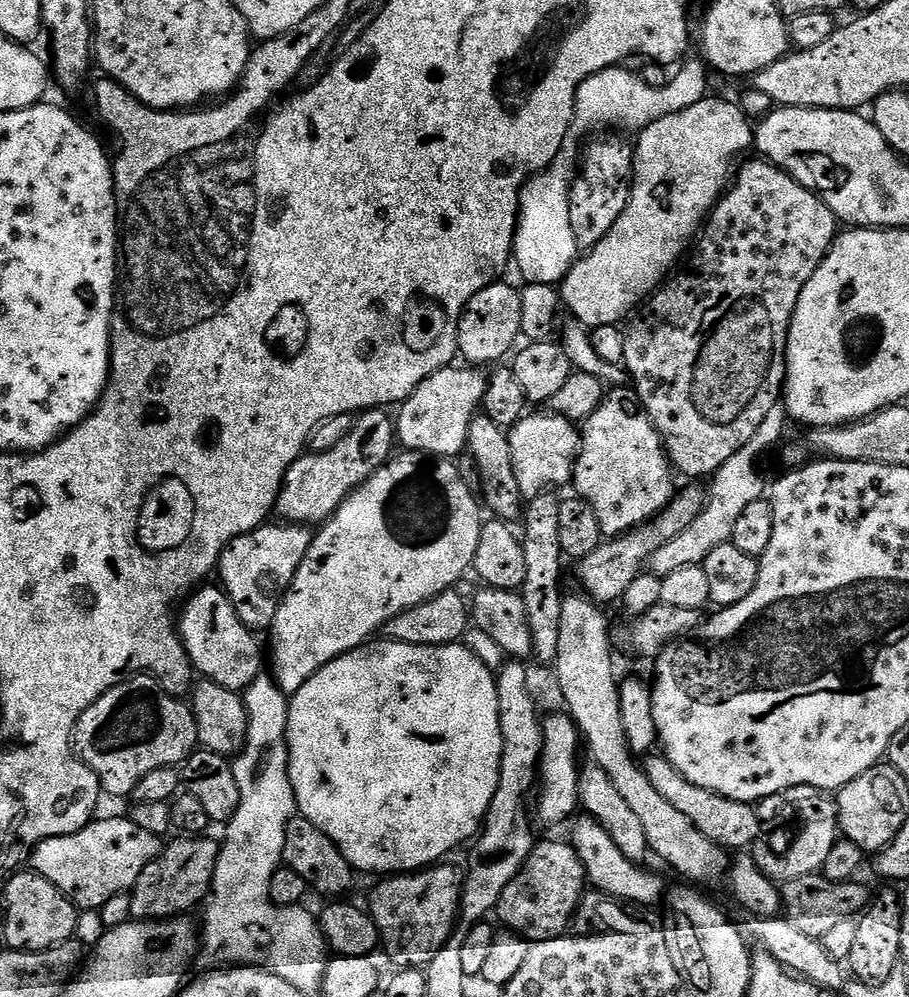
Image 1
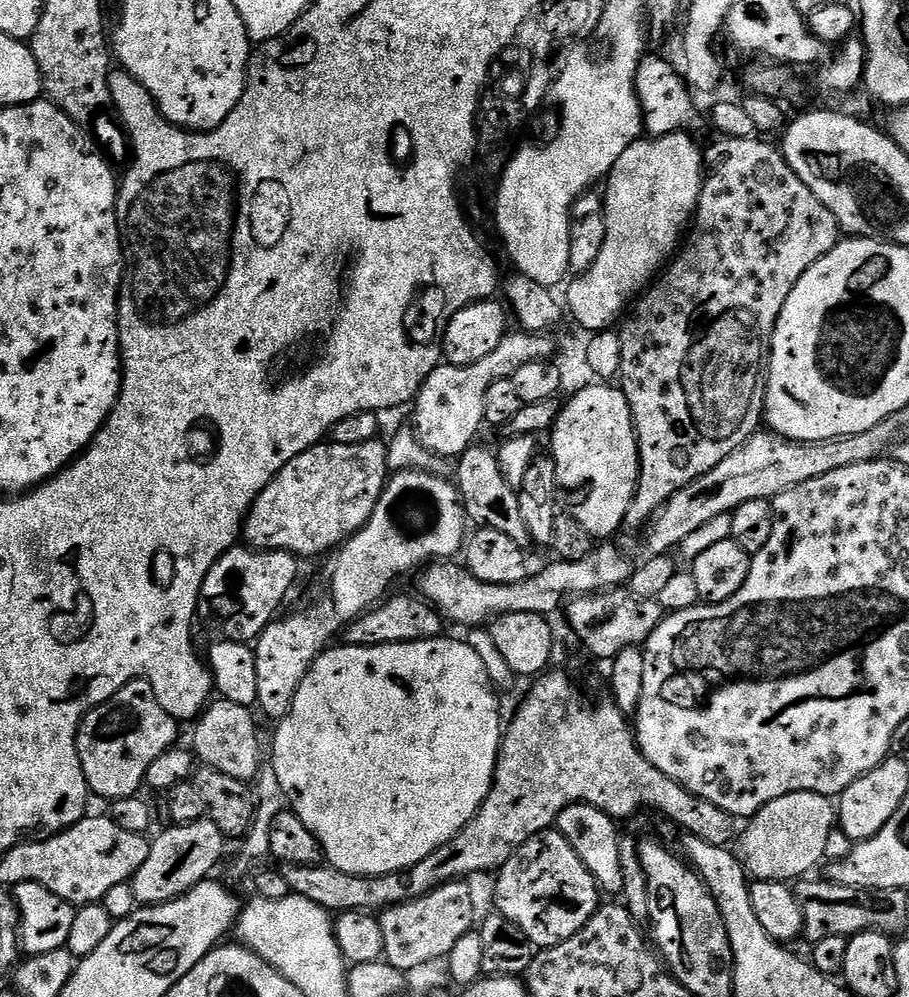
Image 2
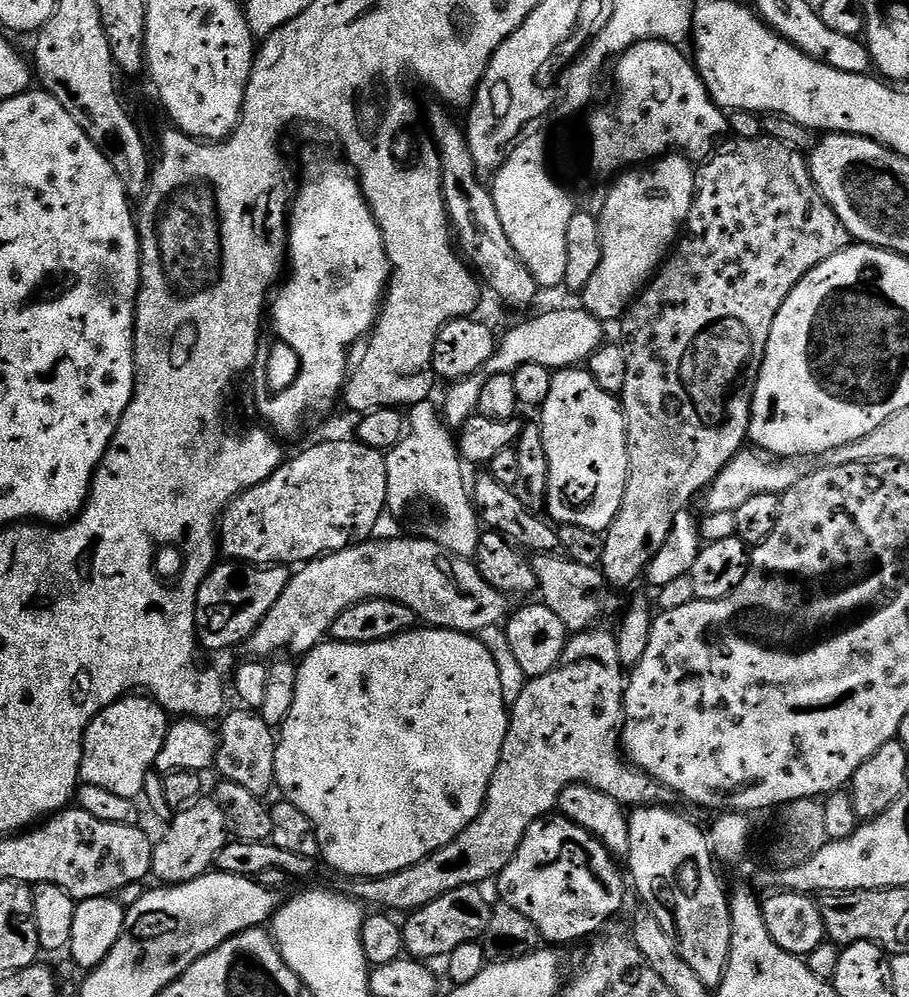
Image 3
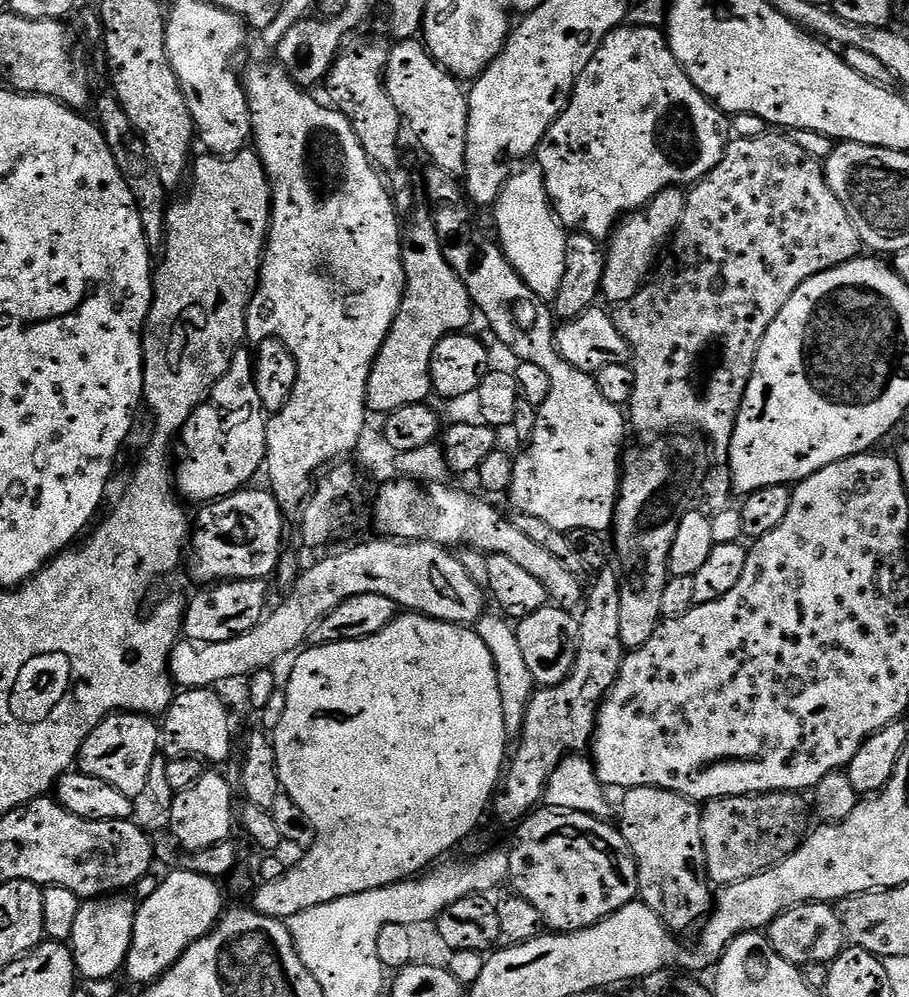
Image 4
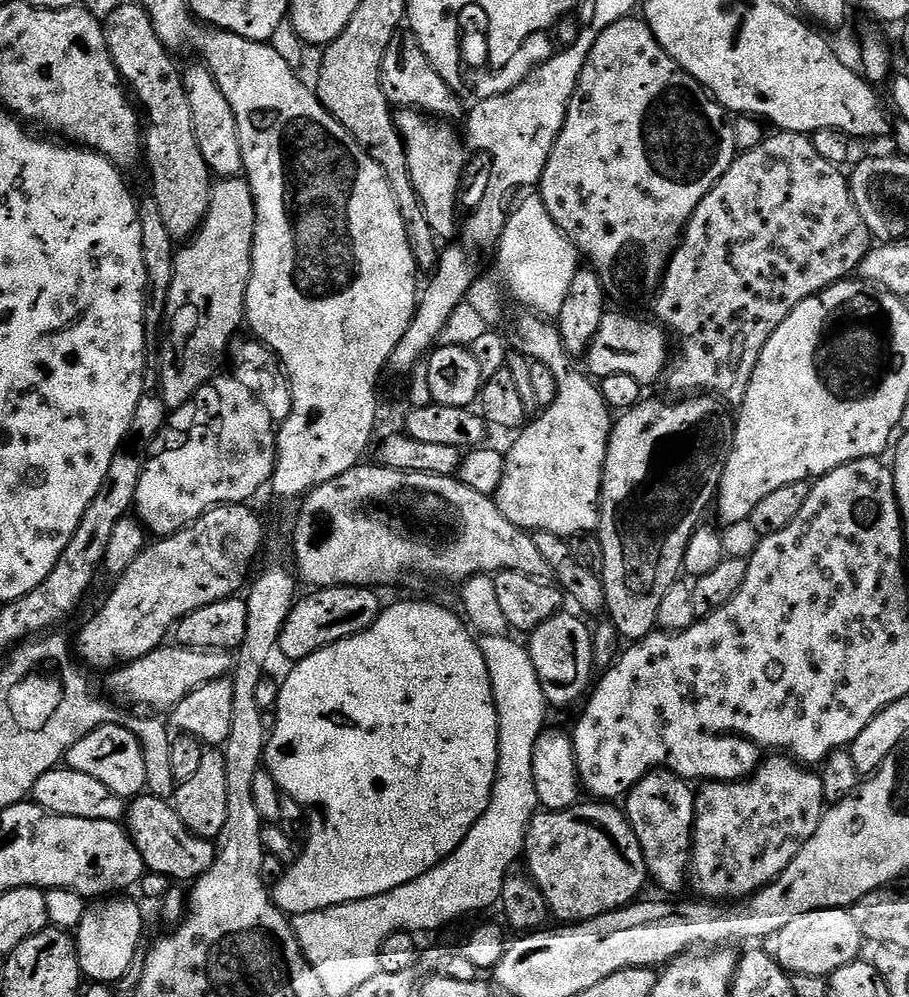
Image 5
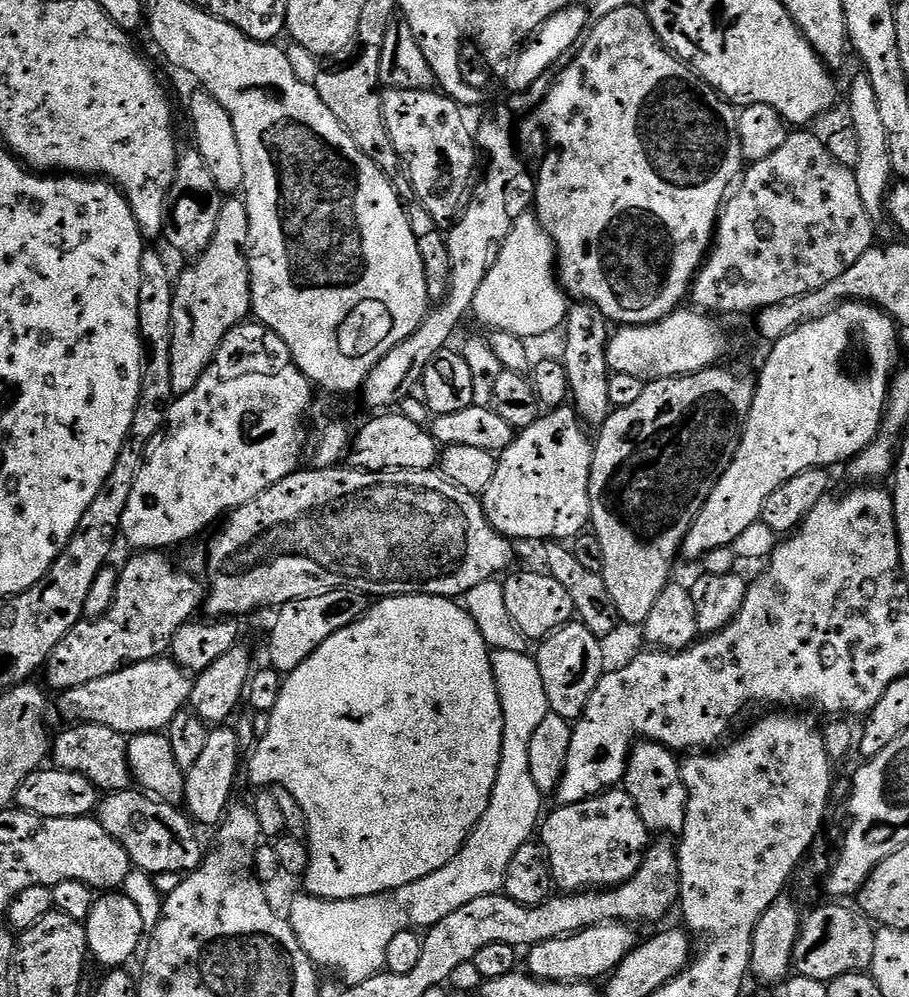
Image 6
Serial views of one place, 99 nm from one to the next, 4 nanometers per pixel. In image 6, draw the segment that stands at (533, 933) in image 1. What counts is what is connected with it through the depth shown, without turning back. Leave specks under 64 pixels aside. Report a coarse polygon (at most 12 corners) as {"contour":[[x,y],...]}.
{"contour":[[628,792],[561,804],[539,825],[561,893],[638,874],[650,833]]}

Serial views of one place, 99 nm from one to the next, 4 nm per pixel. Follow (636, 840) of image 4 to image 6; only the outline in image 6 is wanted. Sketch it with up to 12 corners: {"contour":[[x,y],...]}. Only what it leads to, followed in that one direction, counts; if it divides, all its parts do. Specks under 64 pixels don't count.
{"contour":[[632,745],[622,781],[649,833],[683,833],[688,795],[671,748]]}

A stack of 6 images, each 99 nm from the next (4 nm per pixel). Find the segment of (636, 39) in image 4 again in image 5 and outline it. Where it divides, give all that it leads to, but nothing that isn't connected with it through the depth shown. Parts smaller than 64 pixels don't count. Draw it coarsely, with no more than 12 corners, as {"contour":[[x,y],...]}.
{"contour":[[643,19],[598,34],[538,195],[659,288],[738,155]]}

